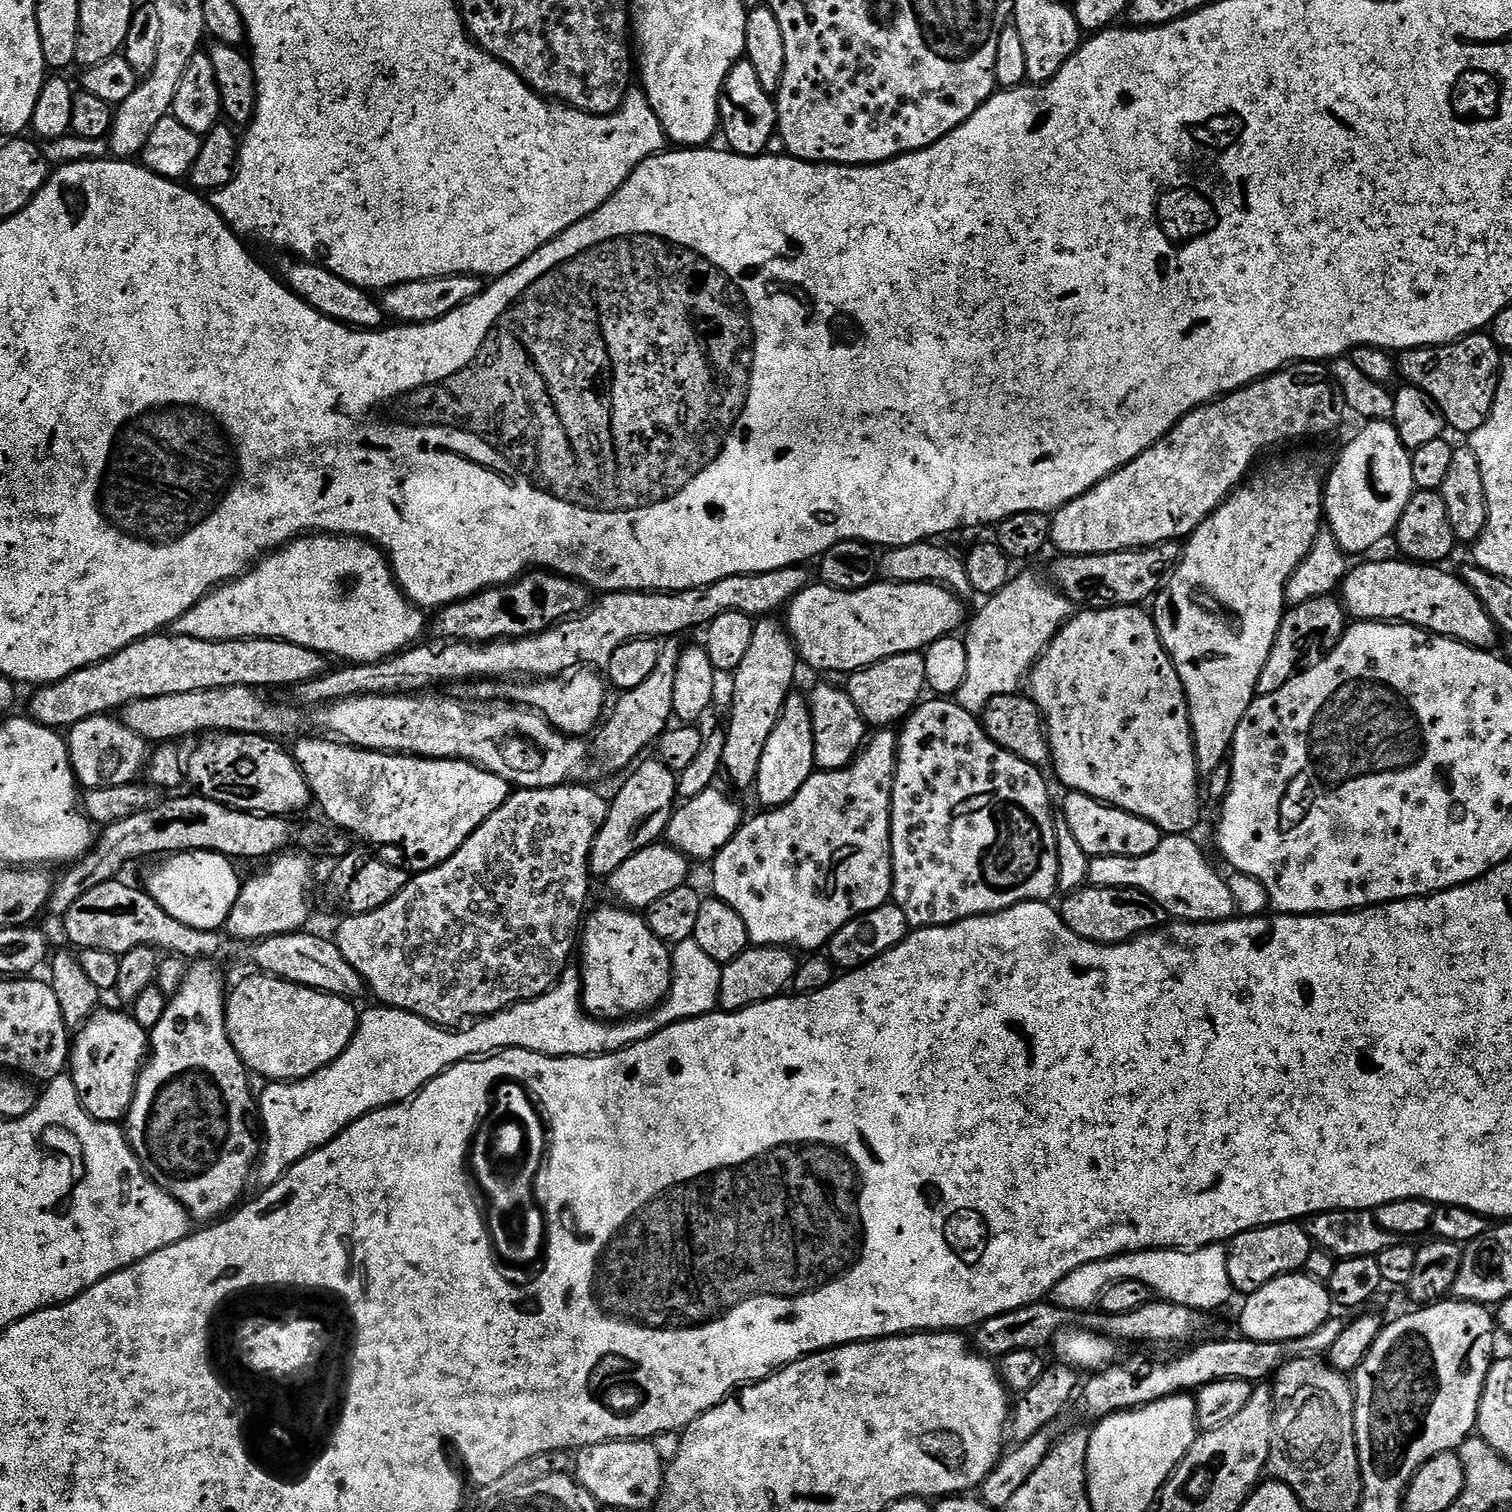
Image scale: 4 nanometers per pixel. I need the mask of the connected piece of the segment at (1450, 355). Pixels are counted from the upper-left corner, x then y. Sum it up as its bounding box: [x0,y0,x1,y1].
[1398,331,1502,434]

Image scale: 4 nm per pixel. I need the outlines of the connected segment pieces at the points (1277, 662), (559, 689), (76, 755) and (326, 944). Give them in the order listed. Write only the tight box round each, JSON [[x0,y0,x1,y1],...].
[[1257,595,1350,696],[471,670,606,738],[66,715,150,789],[251,930,365,998]]

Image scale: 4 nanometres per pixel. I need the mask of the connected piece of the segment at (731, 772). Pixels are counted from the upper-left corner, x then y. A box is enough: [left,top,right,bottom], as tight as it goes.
[722,614,798,789]

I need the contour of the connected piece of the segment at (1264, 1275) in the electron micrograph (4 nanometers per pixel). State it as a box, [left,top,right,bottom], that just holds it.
[1227,1223,1313,1294]

